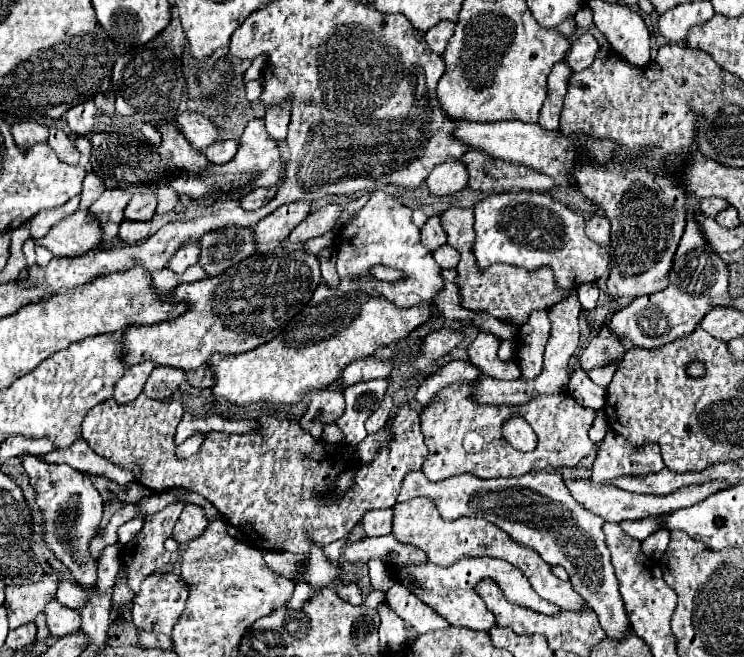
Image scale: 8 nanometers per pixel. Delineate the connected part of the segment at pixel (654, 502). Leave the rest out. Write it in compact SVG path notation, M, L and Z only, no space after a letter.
M564 478L566 486L570 488L572 496L584 504L588 510L596 512L598 516L602 516L606 522L622 522L622 520L640 520L640 518L648 518L648 516L656 516L658 512L670 512L674 508L686 508L690 504L696 504L698 500L704 500L706 496L726 488L722 482L710 482L710 484L702 484L702 486L694 486L694 488L682 488L670 496L644 496L644 494L632 494L632 492L624 492L620 488L614 486L594 486L590 484L590 480L572 480L572 478Z

